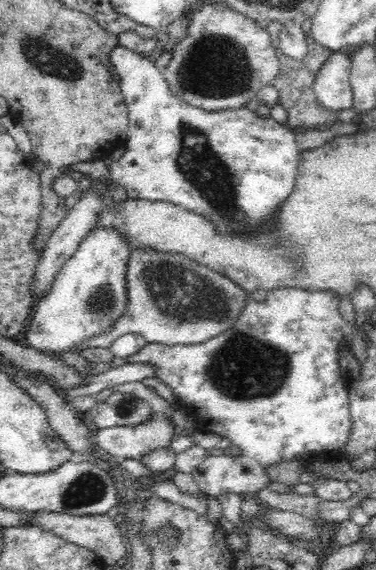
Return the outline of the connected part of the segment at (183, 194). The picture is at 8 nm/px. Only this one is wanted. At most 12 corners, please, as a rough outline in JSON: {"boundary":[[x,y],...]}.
{"boundary":[[109,52],[129,110],[129,198],[253,231],[295,185],[295,131],[182,102]]}

